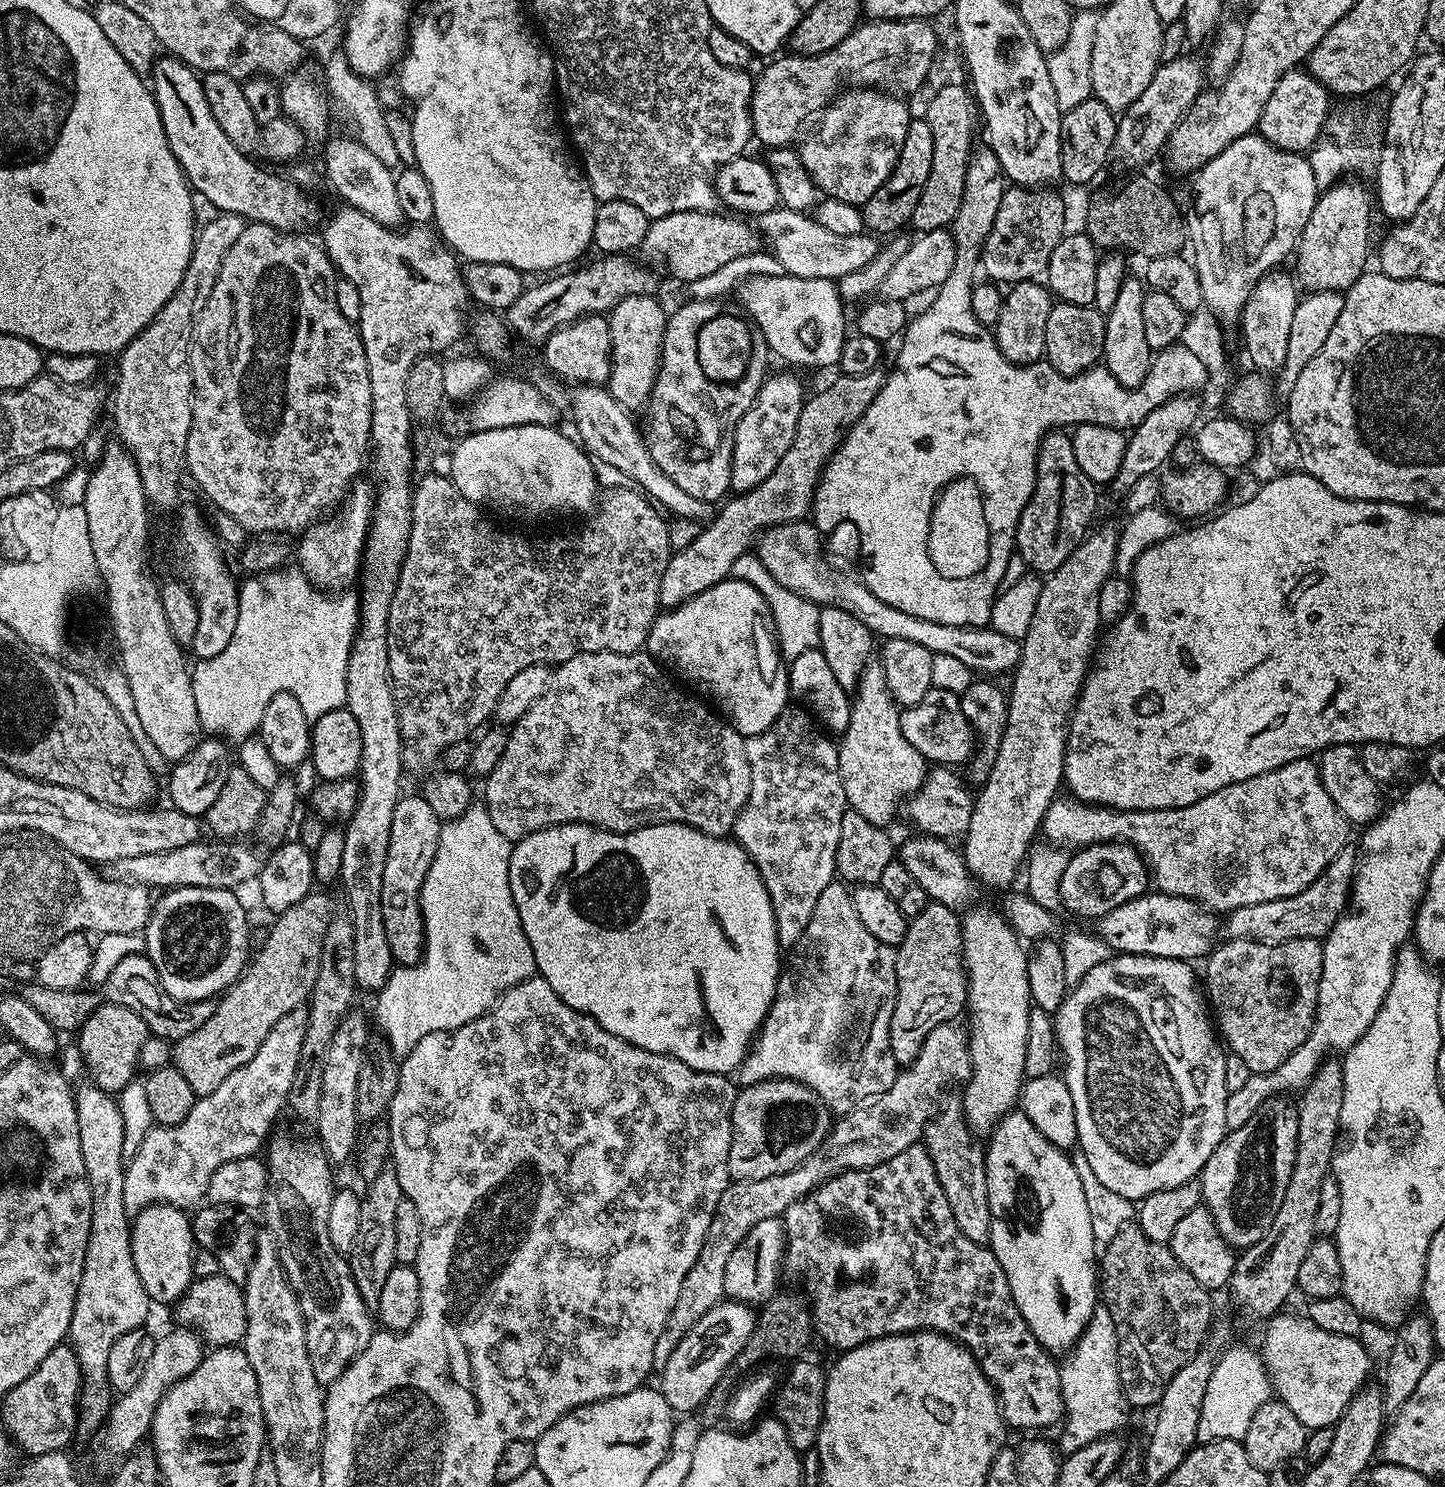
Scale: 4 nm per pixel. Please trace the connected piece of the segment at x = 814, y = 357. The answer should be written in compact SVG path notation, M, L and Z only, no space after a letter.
M787 274L782 276L754 276L745 280L738 288L739 303L742 305L745 312L748 313L751 321L756 327L762 330L764 340L768 343L771 355L773 357L781 356L788 364L797 364L800 368L828 368L831 366L839 365L840 355L842 354L842 346L846 339L846 331L844 332L844 311L846 311L846 305L841 300L835 283L830 280L823 280L822 278L798 278L797 276L789 276Z

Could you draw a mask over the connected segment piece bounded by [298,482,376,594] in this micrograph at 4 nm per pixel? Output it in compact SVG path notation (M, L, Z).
M357 482L348 489L343 504L339 505L333 520L321 518L308 525L298 540L298 567L305 572L311 584L323 586L327 591L336 594L352 579L355 581L362 566L362 553L368 538L368 525L372 510L376 506L374 488L363 482Z

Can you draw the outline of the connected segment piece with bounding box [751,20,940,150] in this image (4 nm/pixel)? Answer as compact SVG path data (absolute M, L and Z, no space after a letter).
M868 20L853 28L851 34L842 38L838 46L834 46L834 50L813 56L781 55L776 58L781 60L773 59L765 63L752 86L753 137L757 141L760 139L768 150L791 145L801 135L800 127L807 122L808 116L815 117L823 113L845 86L871 86L901 98L907 97L907 92L918 91L927 82L928 75L932 72L932 63L936 60L936 47L940 44L935 30L930 25L928 20Z

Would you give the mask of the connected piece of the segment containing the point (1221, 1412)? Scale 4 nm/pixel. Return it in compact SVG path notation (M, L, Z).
M1224 1348L1207 1383L1201 1417L1198 1418L1197 1441L1201 1444L1215 1440L1243 1441L1246 1430L1250 1430L1254 1414L1258 1414L1273 1392L1268 1369L1264 1367L1264 1357L1257 1349L1255 1352L1252 1348Z

